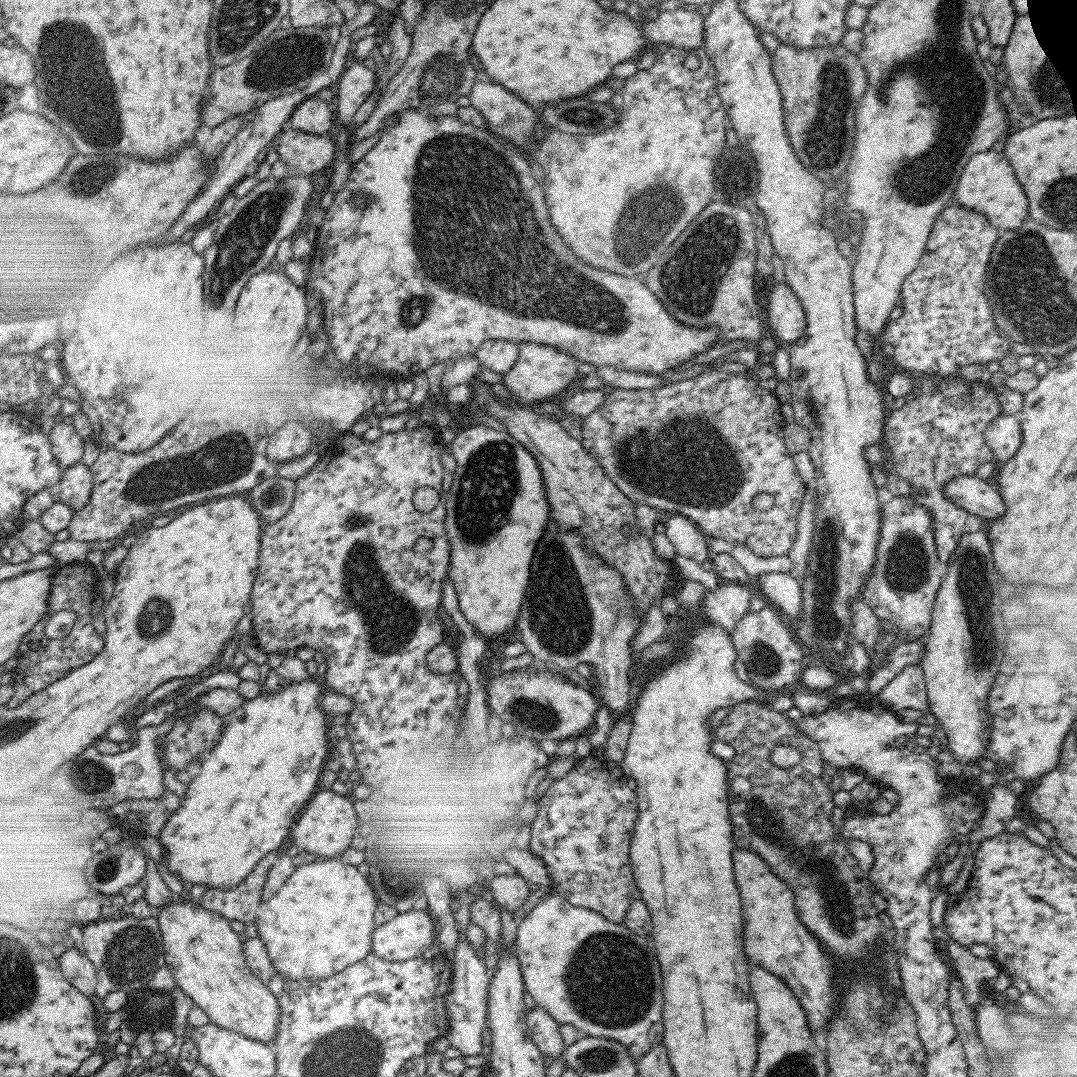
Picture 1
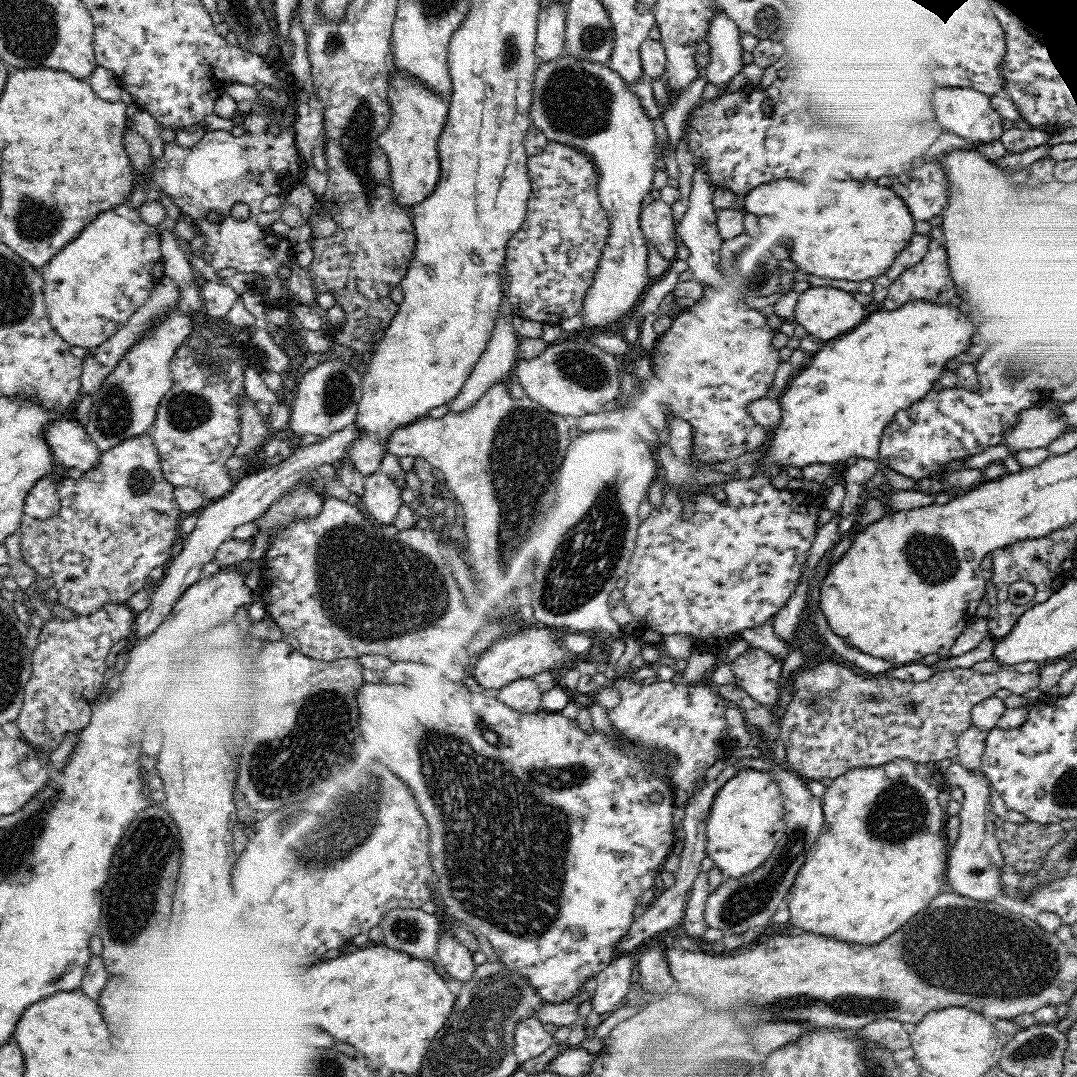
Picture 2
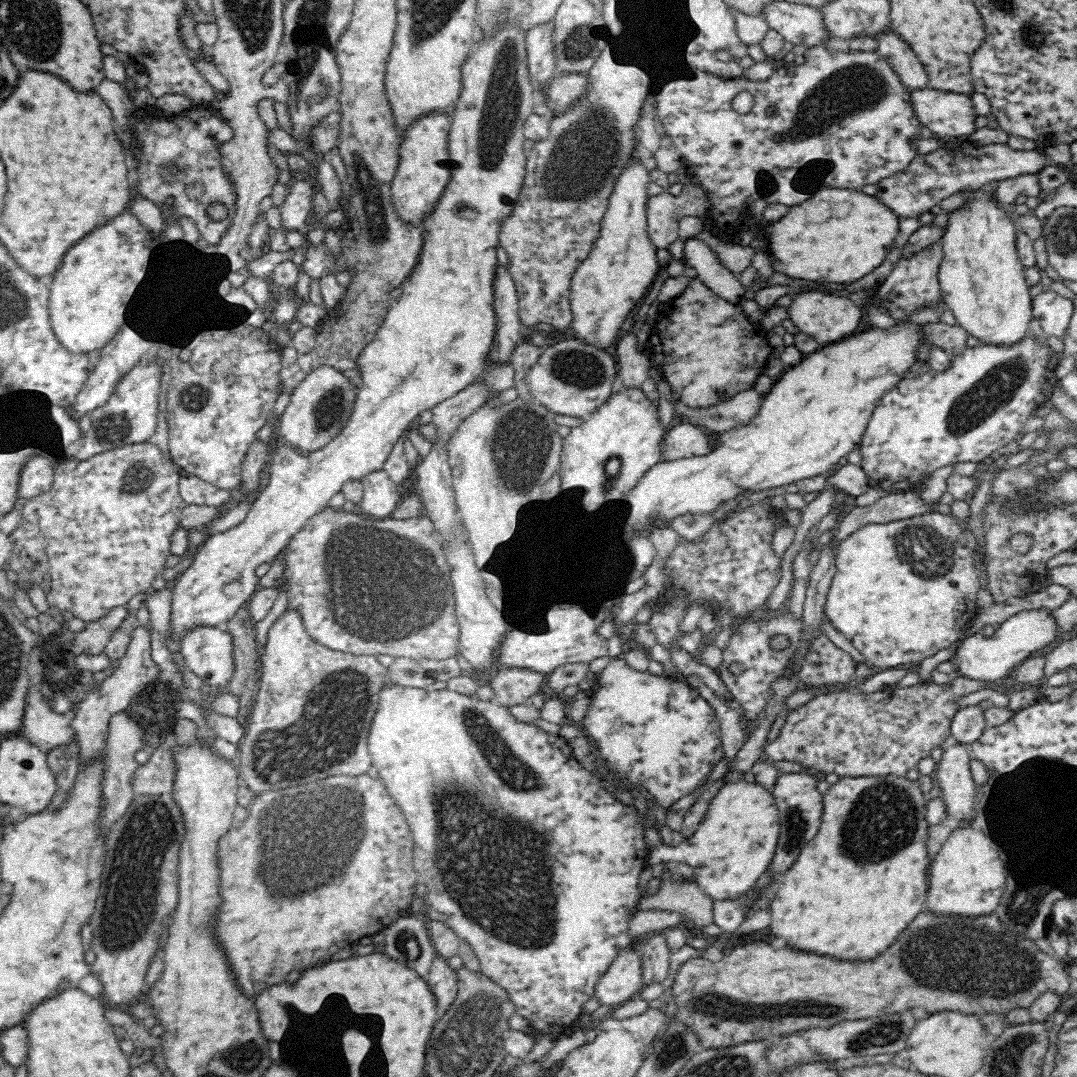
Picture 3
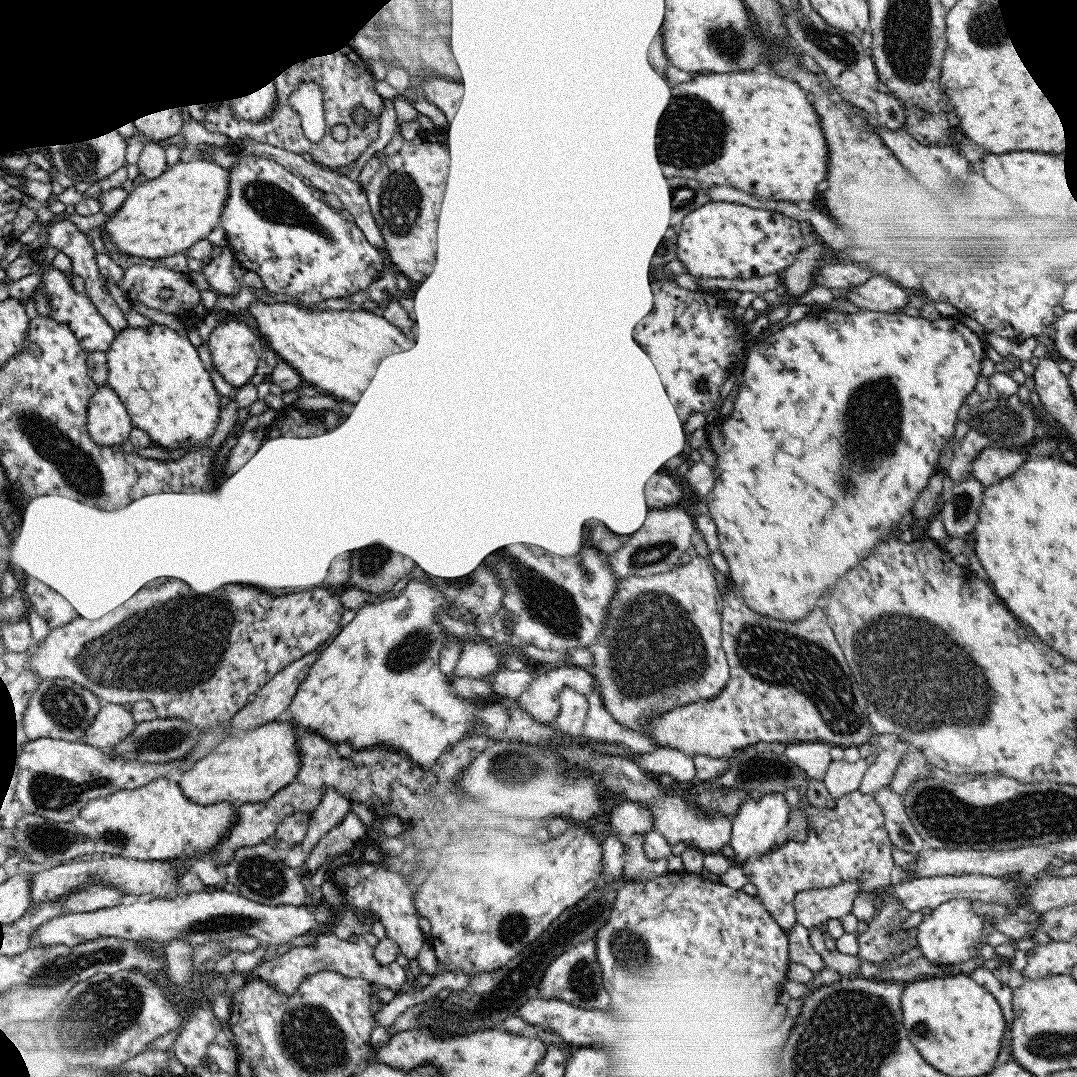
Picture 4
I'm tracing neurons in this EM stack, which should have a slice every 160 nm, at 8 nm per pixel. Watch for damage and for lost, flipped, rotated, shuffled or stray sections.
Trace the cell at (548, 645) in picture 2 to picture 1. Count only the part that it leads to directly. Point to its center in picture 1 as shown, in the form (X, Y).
(543, 370)

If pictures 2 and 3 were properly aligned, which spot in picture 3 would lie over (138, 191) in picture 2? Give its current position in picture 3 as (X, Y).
(142, 186)

